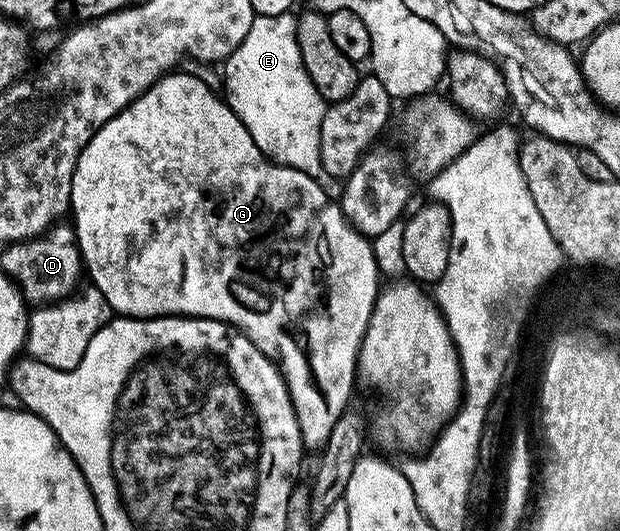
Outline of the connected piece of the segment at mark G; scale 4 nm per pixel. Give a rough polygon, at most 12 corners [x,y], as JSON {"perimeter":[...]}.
{"perimeter":[[192,73],[80,152],[122,317],[205,317],[349,408],[382,274]]}

